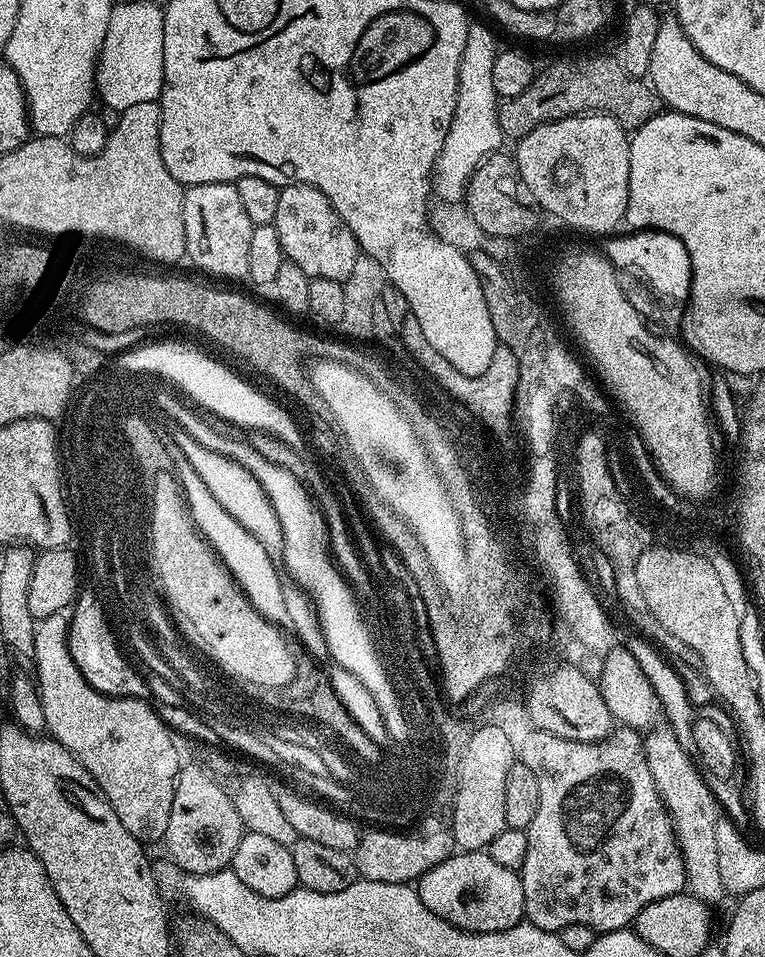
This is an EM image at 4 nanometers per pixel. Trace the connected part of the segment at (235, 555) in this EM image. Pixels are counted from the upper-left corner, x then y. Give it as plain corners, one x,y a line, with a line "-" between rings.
183,459
181,466
178,477
181,478
182,490
198,530
212,544
214,551
220,555
222,562
228,567
230,574
236,579
236,583
253,606
277,628
291,629
292,623
290,614
286,614
286,598
284,597
286,586
284,582
280,582
281,569
278,564
278,569
276,569
276,564
272,561
271,554
268,553
271,551
262,542
258,542
258,538
254,538
254,534
250,534
250,530
246,530
242,522
226,514
226,509
220,505
218,498
214,498
214,494
210,494
210,490
206,490
206,482
198,478
194,466
190,466
188,460

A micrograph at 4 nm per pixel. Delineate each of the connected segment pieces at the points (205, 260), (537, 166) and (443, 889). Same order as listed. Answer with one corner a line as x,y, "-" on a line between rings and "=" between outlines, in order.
235,183
194,184
184,193
182,222
186,230
186,256
204,272
221,276
221,281
240,280
248,276
248,259
253,225
242,202
238,199
=
603,112
567,116
530,130
530,134
519,137
517,144
520,145
514,151
514,159
520,179
531,185
531,193
547,204
549,214
556,216
561,225
569,224
580,232
603,234
620,228
630,194
630,136
614,117
=
457,851
418,881
422,906
464,932
501,932
525,919
520,873
494,862
487,851

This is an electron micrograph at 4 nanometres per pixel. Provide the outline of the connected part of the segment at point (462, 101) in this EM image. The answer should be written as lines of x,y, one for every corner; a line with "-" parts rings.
469,23
466,30
466,46
462,50
462,62
458,70
458,86
460,91
456,94
456,105
454,106
454,118
448,127
446,138
442,142
440,156
437,157
434,165
432,186
435,193
443,193
451,200
463,201
476,169
492,155
493,152
501,151
500,143
506,140
504,132
500,129
498,122
498,97
494,90
494,58
498,51
496,36
484,24

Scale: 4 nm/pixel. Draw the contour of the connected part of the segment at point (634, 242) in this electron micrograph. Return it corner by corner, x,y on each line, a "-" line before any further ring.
637,229
626,234
614,234
607,237
603,255
611,261
614,268
637,268
647,280
649,286
656,292
654,306
648,313
651,318
666,334
677,335
684,320
684,311
687,308
689,288
692,285
692,267
690,266
689,251
685,244
676,235
660,229

